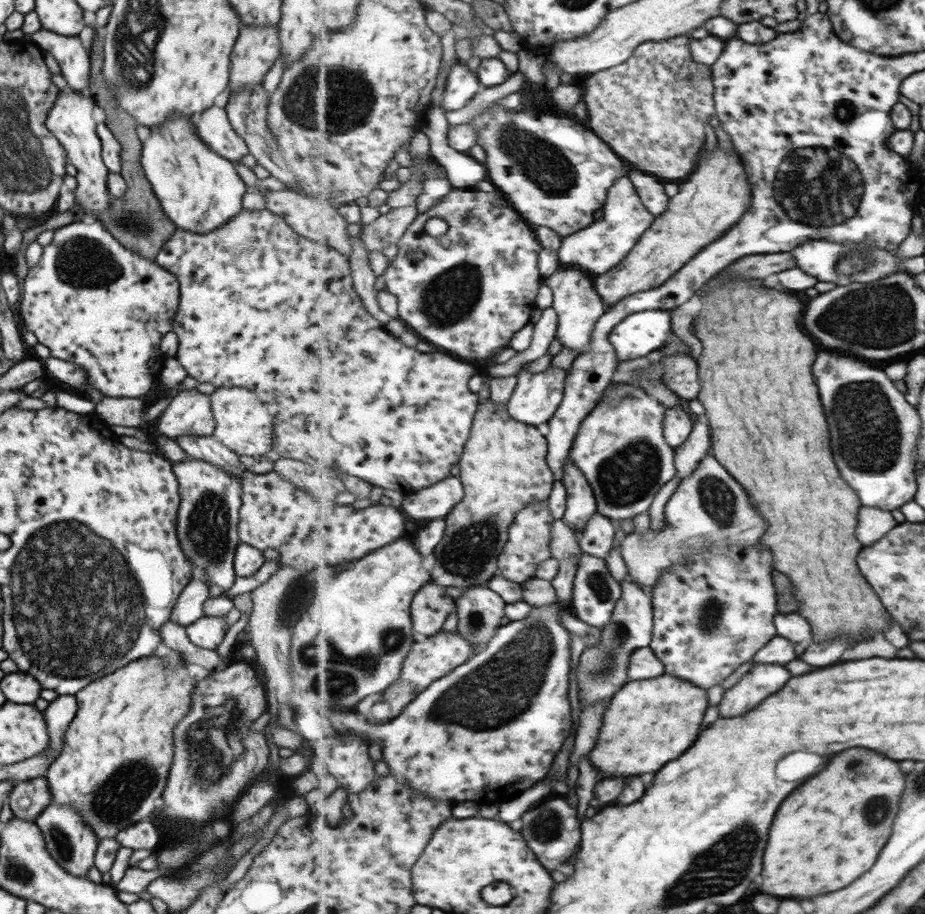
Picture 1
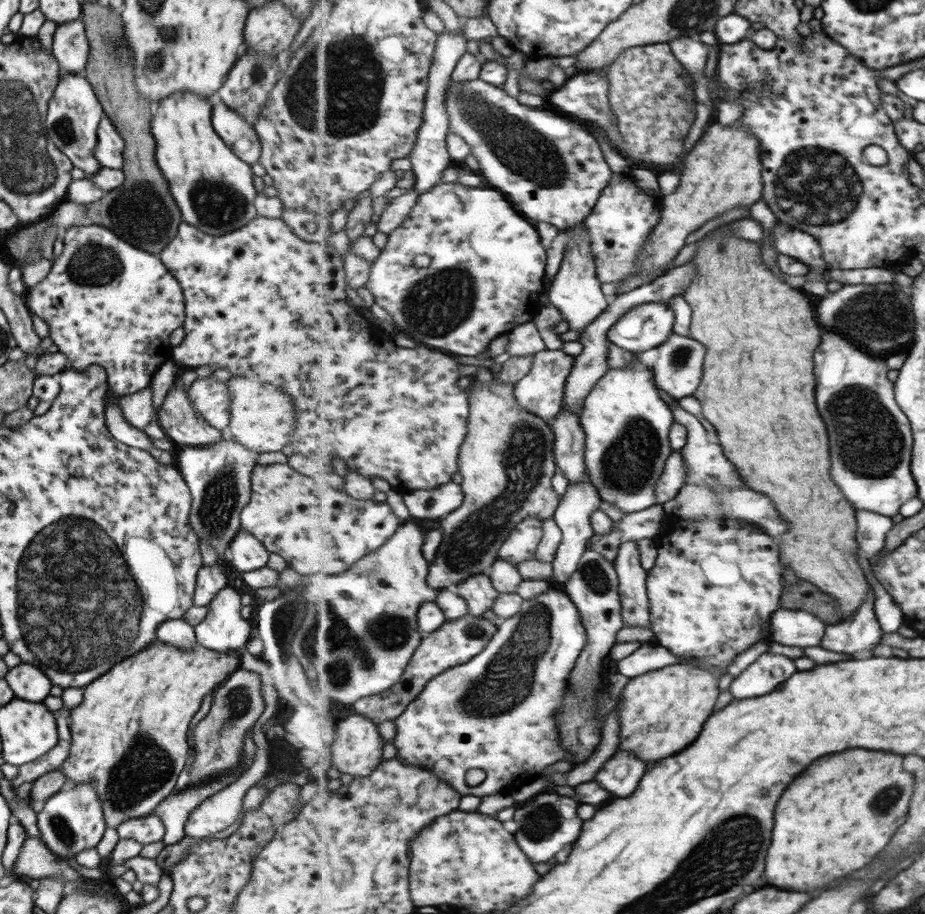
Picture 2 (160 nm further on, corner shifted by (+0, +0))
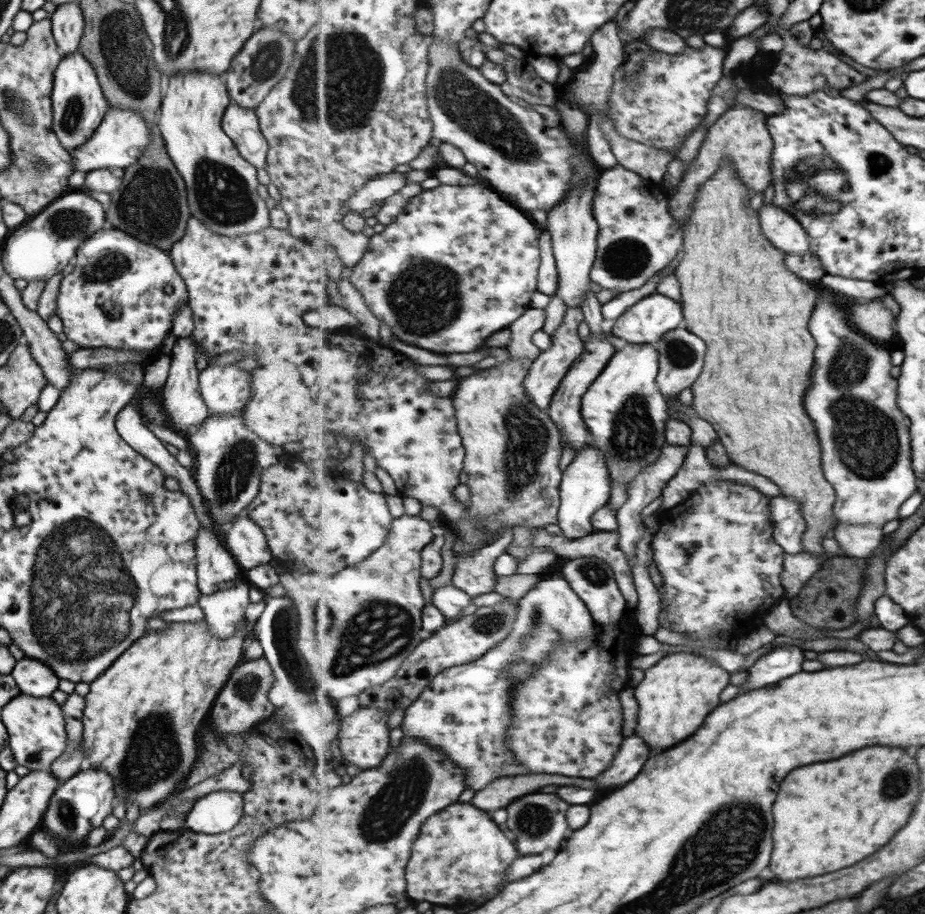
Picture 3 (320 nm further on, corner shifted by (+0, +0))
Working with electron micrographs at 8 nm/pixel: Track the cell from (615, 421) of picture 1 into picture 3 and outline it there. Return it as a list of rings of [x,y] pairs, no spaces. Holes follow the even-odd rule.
[[[627,343],[613,355],[605,370],[601,372],[601,376],[583,395],[582,413],[591,432],[591,443],[597,445],[598,449],[605,453],[613,485],[621,483],[627,490],[648,464],[655,464],[668,444],[666,428],[671,415],[667,397],[660,391],[656,381],[659,374],[660,352],[657,347],[651,343]]]

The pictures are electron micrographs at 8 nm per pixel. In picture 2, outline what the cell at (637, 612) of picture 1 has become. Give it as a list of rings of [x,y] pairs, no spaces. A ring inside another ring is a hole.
[[[637,541],[624,543],[615,560],[620,578],[624,621],[629,627],[651,626],[652,612],[648,595],[648,570],[643,568]]]

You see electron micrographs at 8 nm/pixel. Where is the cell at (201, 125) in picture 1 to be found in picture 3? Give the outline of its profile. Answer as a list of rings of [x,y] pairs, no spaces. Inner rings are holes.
[[[228,104],[221,115],[220,126],[248,163],[256,169],[264,168],[268,144],[259,131],[257,118],[252,109]]]

